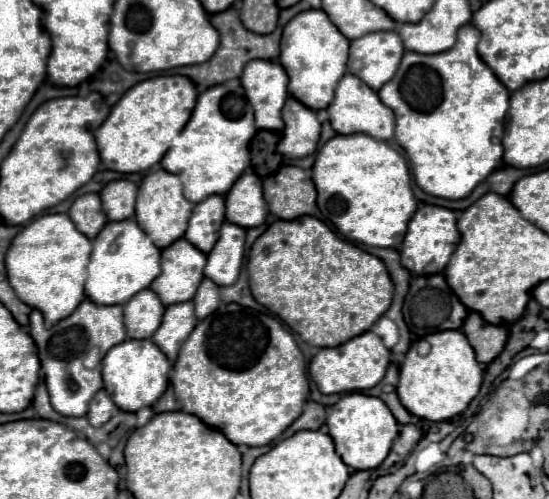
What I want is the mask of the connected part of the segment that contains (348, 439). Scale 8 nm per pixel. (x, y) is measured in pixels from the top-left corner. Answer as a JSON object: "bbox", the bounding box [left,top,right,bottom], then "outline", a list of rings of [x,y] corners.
{"bbox":[327,393,399,471],"outline":[[[347,393],[335,405],[327,407],[327,427],[335,441],[335,451],[355,471],[375,469],[389,453],[393,439],[399,435],[399,423],[379,397],[363,393]]]}

